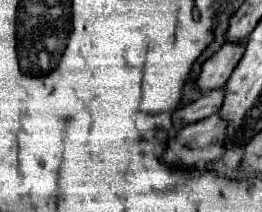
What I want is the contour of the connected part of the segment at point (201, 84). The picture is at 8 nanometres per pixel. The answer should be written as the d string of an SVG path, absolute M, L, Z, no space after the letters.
M244 42L224 44L210 60L204 62L202 74L198 78L198 88L212 90L212 88L224 86L226 80L230 78L230 74L234 72L234 68L238 66L238 62L242 60L244 50L246 50Z

